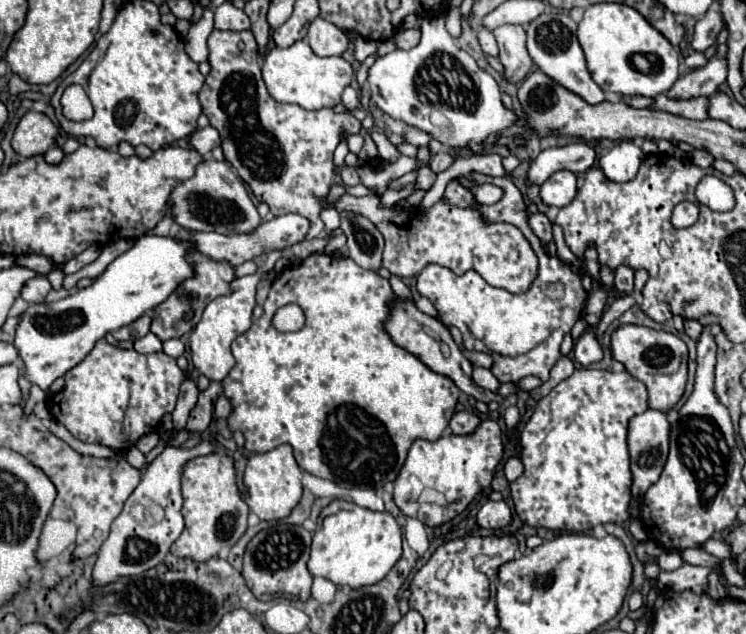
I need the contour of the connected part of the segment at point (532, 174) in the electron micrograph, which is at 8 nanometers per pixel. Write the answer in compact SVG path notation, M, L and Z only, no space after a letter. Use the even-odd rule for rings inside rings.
M572 142L558 148L548 148L532 160L526 172L526 186L542 186L552 172L570 170L574 174L586 172L592 168L596 160L596 152L588 142Z

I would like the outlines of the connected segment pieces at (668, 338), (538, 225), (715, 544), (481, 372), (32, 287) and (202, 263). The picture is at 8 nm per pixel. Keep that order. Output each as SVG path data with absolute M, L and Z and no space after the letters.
M620 326L612 332L612 358L622 362L632 376L646 384L650 408L668 412L682 398L688 372L688 348L678 336L664 330L652 330L646 326Z
M528 212L528 226L540 238L542 246L552 242L552 222L546 218L544 212Z
M710 538L710 540L706 540L704 544L700 544L700 548L706 550L708 554L716 556L716 558L730 558L730 548L728 548L728 544L726 544L724 540L720 540L720 538Z
M474 366L472 378L474 378L474 382L476 382L480 388L486 388L486 390L492 390L492 392L496 392L496 390L498 390L498 386L500 386L500 382L496 380L496 376L494 376L488 368Z
M36 276L32 280L28 280L20 292L20 296L28 302L28 304L40 304L46 300L48 292L52 290L50 282L46 276Z
M206 256L192 258L192 264L194 264L194 276L180 282L178 288L152 310L150 332L156 334L162 342L170 338L180 338L186 332L190 332L200 322L200 316L206 304L216 296L222 296L224 292L228 292L228 280L234 280L234 268L230 264L216 264L216 260L208 260Z

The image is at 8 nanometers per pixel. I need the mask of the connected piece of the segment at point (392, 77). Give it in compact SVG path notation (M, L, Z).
M444 14L422 18L422 40L416 48L394 50L386 56L380 56L368 72L368 84L370 84L372 102L382 112L392 116L394 120L400 120L408 126L426 132L430 138L442 142L446 148L452 148L456 152L462 148L470 148L470 152L480 154L486 150L484 142L490 134L500 132L516 122L516 114L502 106L500 88L496 80L488 72L484 72L468 52L460 50L454 44L452 36L446 30Z

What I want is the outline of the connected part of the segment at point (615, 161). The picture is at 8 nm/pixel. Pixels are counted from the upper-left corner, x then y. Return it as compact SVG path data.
M622 140L604 156L600 156L598 168L612 182L628 182L636 176L642 158L644 158L642 150L632 140Z

